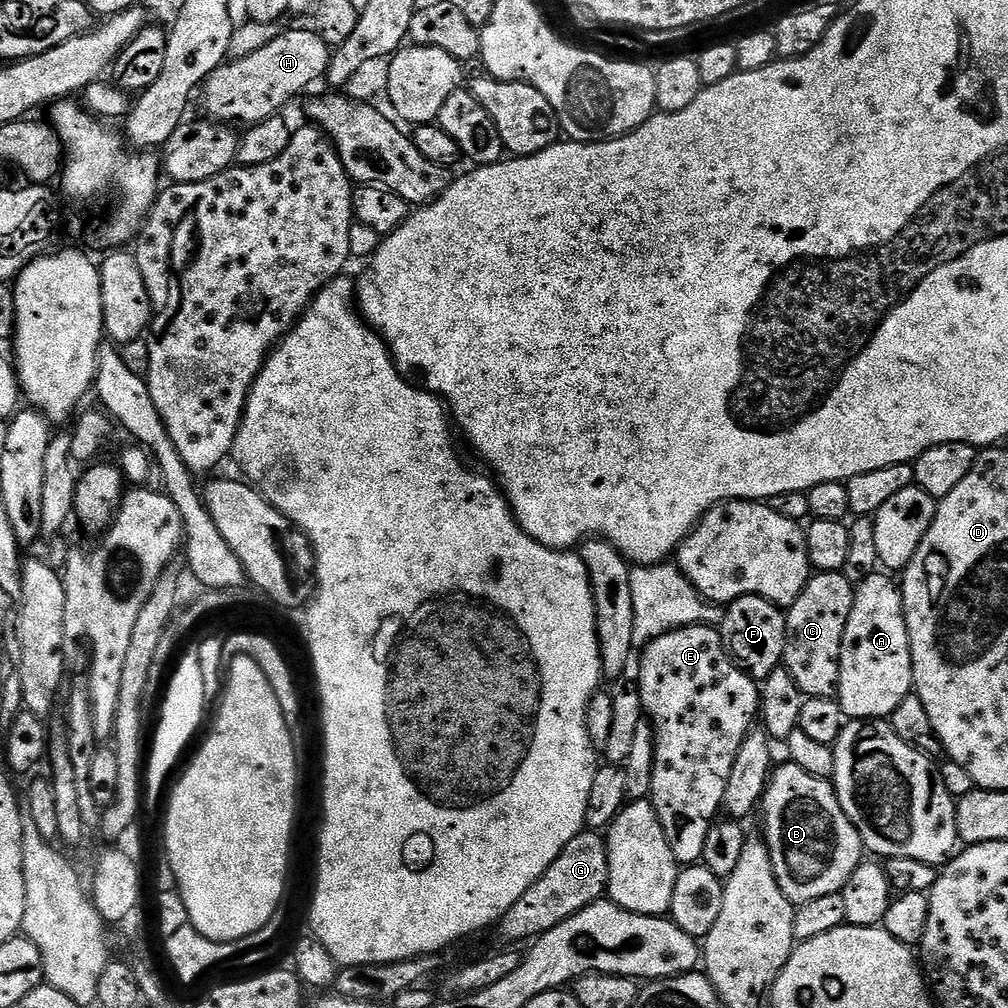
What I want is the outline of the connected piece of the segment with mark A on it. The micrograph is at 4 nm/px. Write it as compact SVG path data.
M873 574L859 581L850 622L842 638L838 699L848 720L883 720L913 691L910 638L901 589L888 576Z

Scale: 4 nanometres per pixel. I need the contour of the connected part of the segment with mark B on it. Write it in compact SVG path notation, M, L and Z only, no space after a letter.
M784 762L784 765L777 767L773 771L772 778L768 782L768 789L764 792L762 801L762 813L764 812L764 832L762 831L762 839L770 850L770 858L772 859L772 869L776 875L778 886L782 890L782 894L786 894L786 898L791 900L793 905L799 906L810 902L813 898L822 898L825 894L834 894L835 892L843 892L846 882L850 878L850 874L854 874L854 870L862 862L860 855L865 855L866 849L860 840L860 835L855 826L850 822L850 818L846 818L846 814L842 810L842 806L836 797L836 789L828 780L822 778L814 778L814 774L806 774L806 770L802 770L797 764Z

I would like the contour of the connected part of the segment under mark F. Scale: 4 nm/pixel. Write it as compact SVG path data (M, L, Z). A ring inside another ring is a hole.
M740 596L724 608L724 621L718 627L724 649L757 682L783 665L786 646L785 613L761 596Z

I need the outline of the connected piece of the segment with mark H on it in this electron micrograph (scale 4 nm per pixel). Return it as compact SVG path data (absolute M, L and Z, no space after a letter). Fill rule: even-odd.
M304 28L281 31L269 44L262 46L262 50L254 50L254 54L246 58L229 59L208 76L202 85L204 108L208 111L205 113L217 122L235 122L240 126L262 122L274 115L272 107L276 100L284 104L306 91L315 80L323 81L329 59L330 46L316 31L308 29L307 32ZM256 92L264 108L256 108Z

